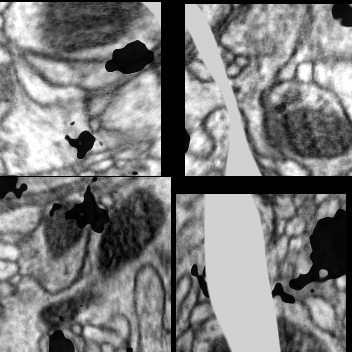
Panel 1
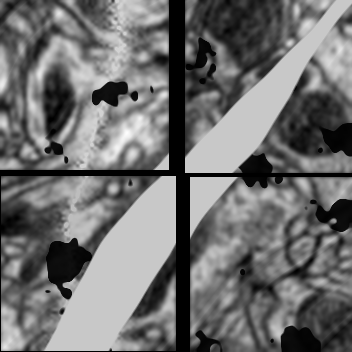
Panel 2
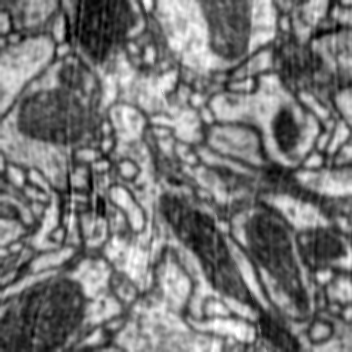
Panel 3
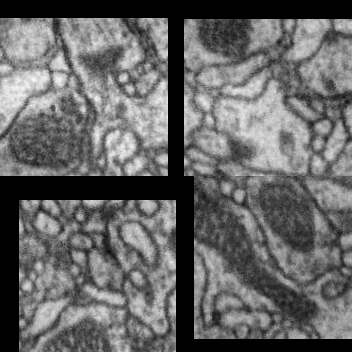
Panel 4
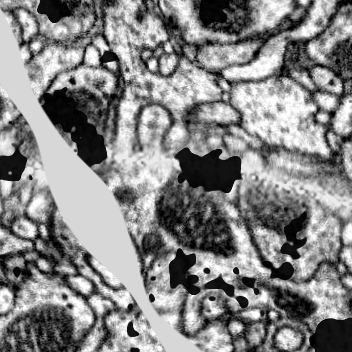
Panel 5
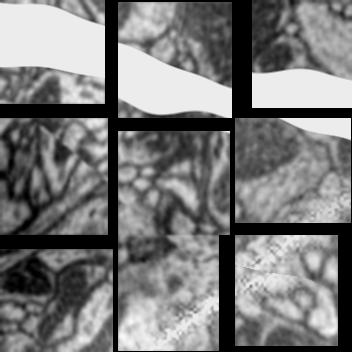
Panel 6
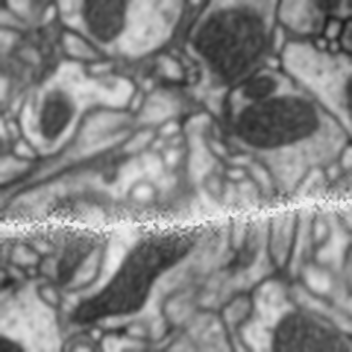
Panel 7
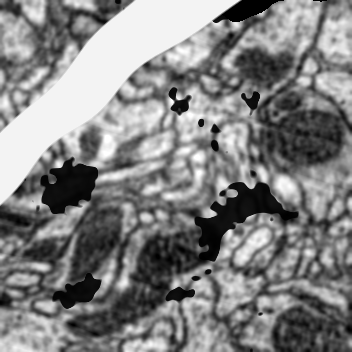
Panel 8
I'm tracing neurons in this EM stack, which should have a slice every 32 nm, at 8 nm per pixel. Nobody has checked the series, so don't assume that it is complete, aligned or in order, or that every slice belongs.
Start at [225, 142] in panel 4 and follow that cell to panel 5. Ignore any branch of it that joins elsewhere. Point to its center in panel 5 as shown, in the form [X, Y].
[222, 112]

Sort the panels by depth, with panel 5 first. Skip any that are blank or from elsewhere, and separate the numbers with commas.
5, 1, 4, 8, 3, 7, 2, 6

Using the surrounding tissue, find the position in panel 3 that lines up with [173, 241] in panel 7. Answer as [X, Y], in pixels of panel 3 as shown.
[187, 223]

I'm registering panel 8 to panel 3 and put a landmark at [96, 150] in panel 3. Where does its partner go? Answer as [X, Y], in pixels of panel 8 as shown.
[270, 178]

